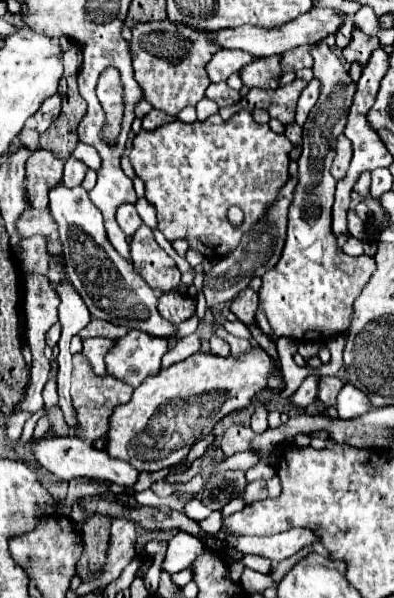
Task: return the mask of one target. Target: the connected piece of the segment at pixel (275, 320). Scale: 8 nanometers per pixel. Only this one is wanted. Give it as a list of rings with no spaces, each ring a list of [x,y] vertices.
[[[321,41],[313,49],[313,73],[321,81],[321,95],[315,107],[309,113],[307,123],[303,125],[303,155],[297,161],[299,165],[299,185],[297,195],[293,199],[293,205],[289,207],[289,229],[287,229],[287,241],[283,255],[279,263],[265,273],[263,285],[259,289],[259,299],[263,301],[263,311],[267,315],[267,321],[275,335],[279,337],[291,337],[291,339],[309,339],[309,341],[321,341],[339,333],[345,333],[351,325],[353,315],[353,301],[363,291],[365,283],[369,283],[373,271],[375,271],[375,259],[363,254],[358,257],[345,255],[337,249],[337,239],[331,231],[331,205],[333,205],[333,193],[335,193],[335,179],[331,177],[331,161],[335,157],[335,143],[337,137],[343,133],[349,107],[353,103],[353,95],[357,91],[355,81],[351,79],[349,71],[343,67],[341,59],[333,55],[333,51]]]

